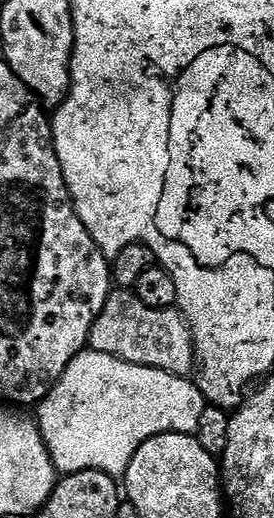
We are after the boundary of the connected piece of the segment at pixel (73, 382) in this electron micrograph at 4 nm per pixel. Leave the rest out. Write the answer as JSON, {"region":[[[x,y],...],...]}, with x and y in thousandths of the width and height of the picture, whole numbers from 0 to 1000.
{"region":[[[314,672],[230,716],[215,739],[131,784],[128,811],[157,830],[164,861],[212,915],[248,917],[358,905],[380,913],[449,917],[507,863],[584,836],[715,838],[730,813],[755,797],[755,776],[715,734],[624,724],[551,708],[464,701],[431,689],[350,681]]]}

